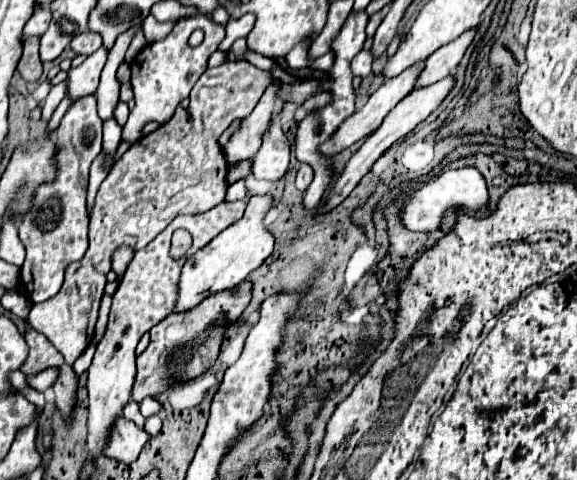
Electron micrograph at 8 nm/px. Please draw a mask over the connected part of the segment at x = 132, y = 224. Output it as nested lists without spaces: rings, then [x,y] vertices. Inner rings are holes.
[[[246,61],[222,63],[220,67],[206,69],[202,73],[202,77],[196,81],[196,85],[194,85],[194,89],[190,93],[190,107],[184,109],[181,117],[180,107],[178,107],[174,117],[166,125],[160,125],[154,133],[150,133],[148,137],[142,137],[140,141],[136,141],[126,151],[126,155],[116,163],[112,173],[102,181],[100,189],[98,189],[98,195],[96,195],[96,201],[94,201],[94,207],[92,207],[92,213],[90,213],[90,227],[88,227],[90,229],[88,231],[88,243],[90,245],[88,245],[86,255],[80,261],[74,261],[74,263],[70,263],[66,267],[64,285],[62,285],[60,293],[54,295],[54,299],[48,299],[46,303],[32,305],[28,321],[36,331],[30,327],[28,322],[24,331],[29,353],[26,361],[22,363],[20,371],[28,377],[28,375],[38,375],[38,371],[48,369],[48,367],[58,369],[58,379],[54,381],[54,395],[56,395],[56,405],[64,413],[64,417],[70,417],[70,413],[74,411],[74,397],[76,397],[76,389],[78,389],[78,377],[76,377],[76,373],[72,371],[70,365],[84,353],[84,349],[90,345],[90,341],[94,337],[94,325],[96,325],[96,319],[98,319],[98,307],[100,307],[100,299],[102,299],[102,293],[104,293],[106,275],[110,271],[112,253],[122,243],[130,245],[134,249],[144,249],[160,231],[164,231],[168,227],[168,223],[176,215],[198,215],[198,213],[204,213],[206,209],[212,209],[212,207],[216,207],[218,203],[224,201],[224,195],[226,195],[226,189],[228,189],[228,185],[226,185],[228,163],[224,159],[218,137],[232,125],[232,121],[238,115],[250,115],[264,91],[266,91],[266,71],[256,69],[254,65],[250,65]],[[164,135],[168,135],[168,141],[154,143],[154,147],[150,147],[152,141],[160,141]],[[156,161],[158,161],[158,167],[162,167],[162,177],[152,175],[152,179],[150,179],[150,163],[156,163]]]

